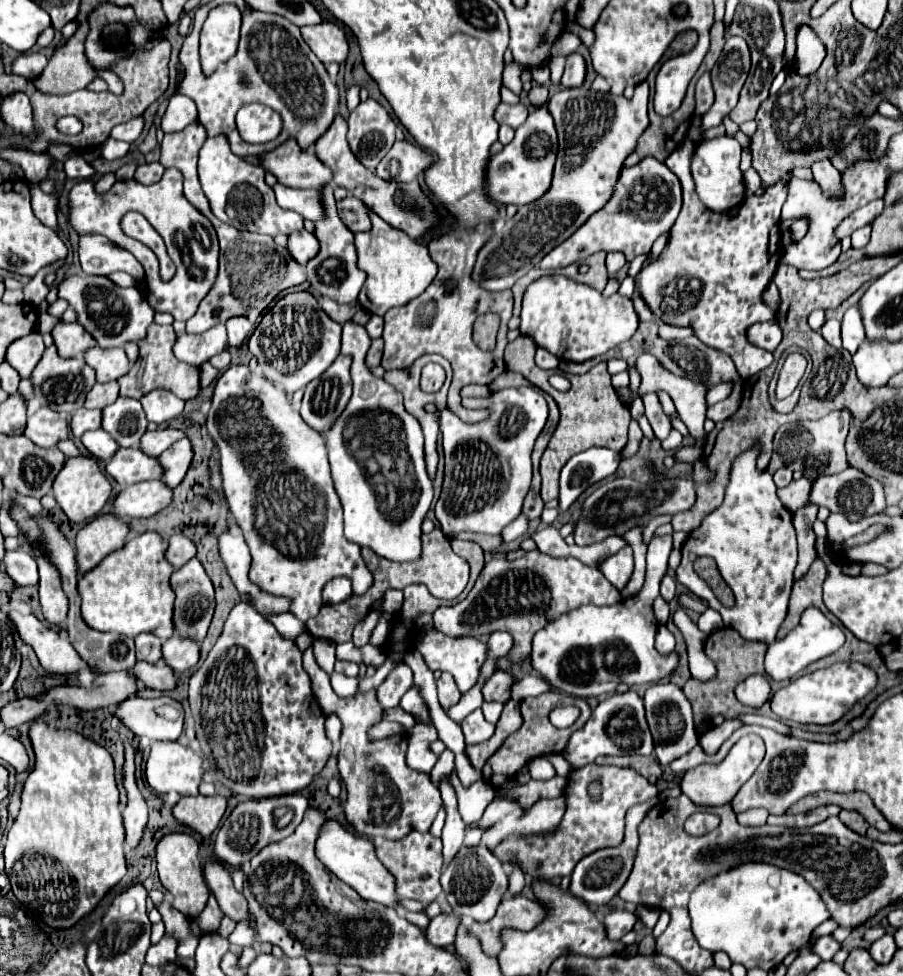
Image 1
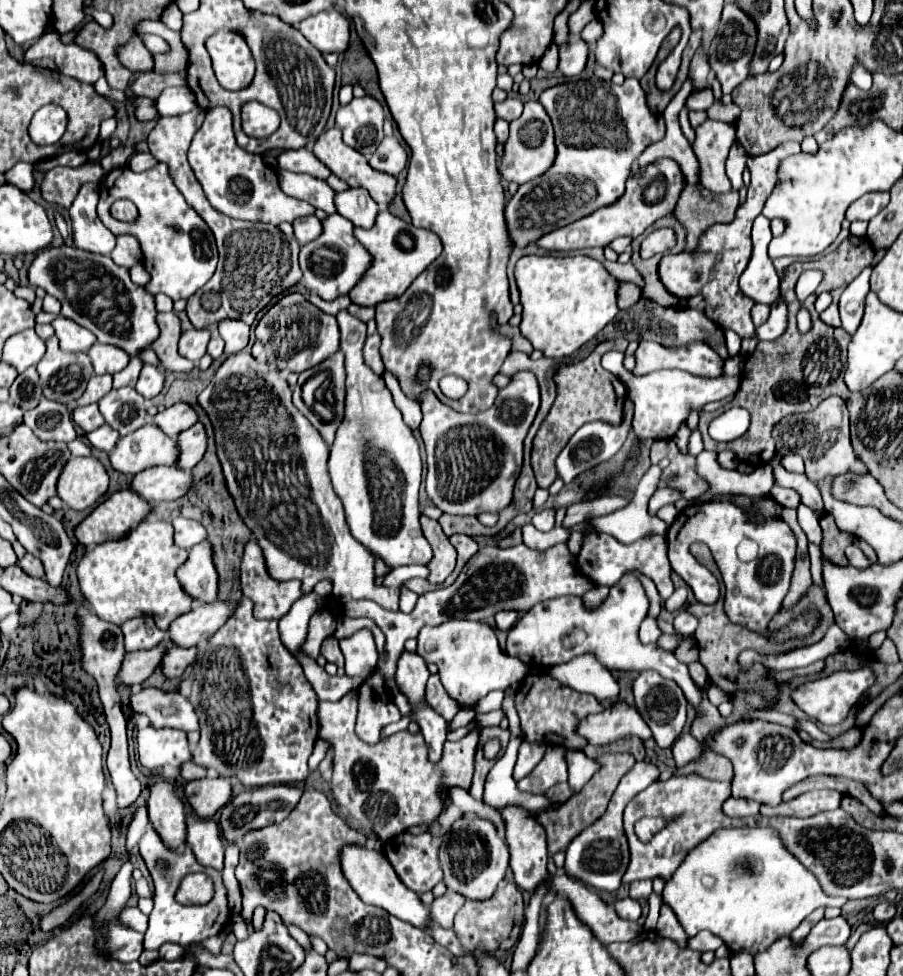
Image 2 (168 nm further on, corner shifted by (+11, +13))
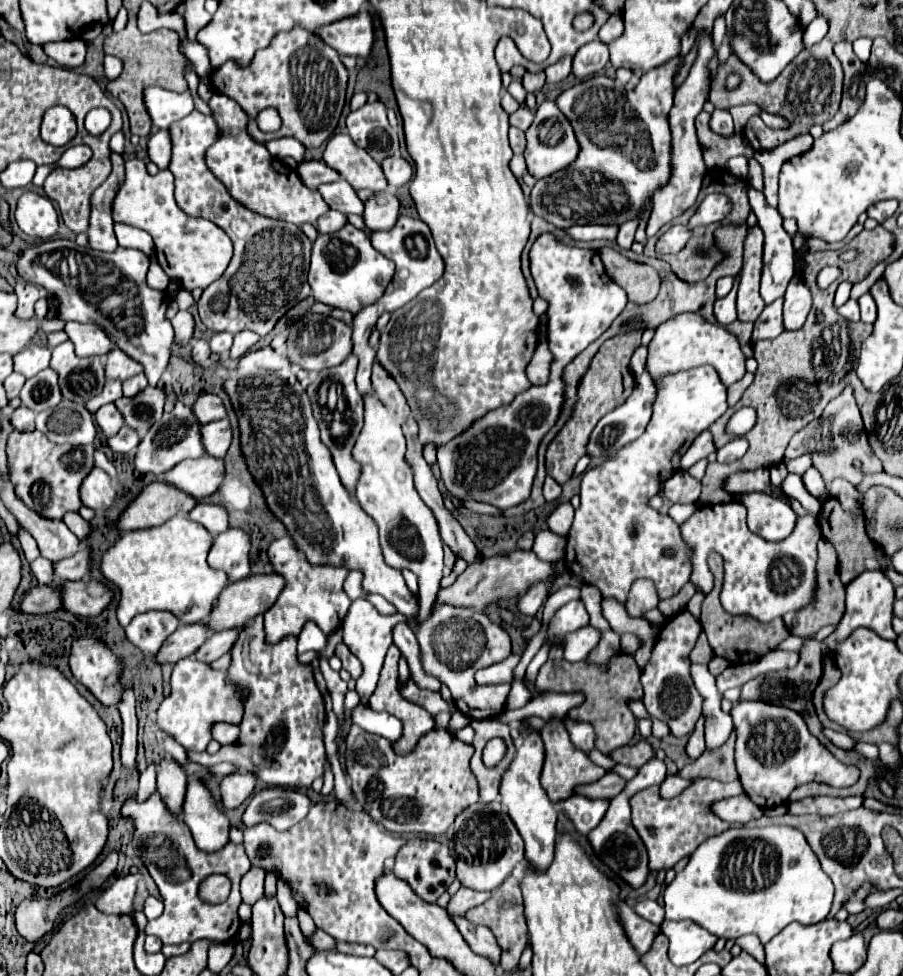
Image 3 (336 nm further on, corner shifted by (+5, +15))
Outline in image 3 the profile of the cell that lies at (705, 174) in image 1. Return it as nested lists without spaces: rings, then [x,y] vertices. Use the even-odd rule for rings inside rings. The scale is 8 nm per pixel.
[[[714,110],[712,112],[712,120],[710,120],[710,128],[722,136],[728,136],[734,132],[734,124],[732,124],[732,116],[728,110]]]

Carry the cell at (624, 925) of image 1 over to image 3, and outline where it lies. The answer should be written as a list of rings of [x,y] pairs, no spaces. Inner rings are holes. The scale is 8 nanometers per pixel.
[[[644,900],[636,904],[636,914],[658,926],[664,922],[664,908],[656,900]]]

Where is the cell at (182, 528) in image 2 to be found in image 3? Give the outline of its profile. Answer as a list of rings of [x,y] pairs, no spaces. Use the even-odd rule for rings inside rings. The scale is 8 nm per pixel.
[[[198,504],[188,516],[214,534],[220,534],[228,528],[228,512],[218,504]]]

